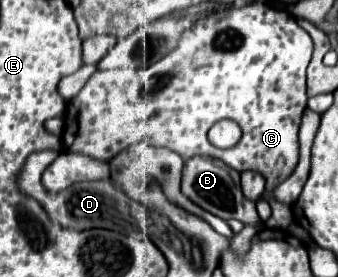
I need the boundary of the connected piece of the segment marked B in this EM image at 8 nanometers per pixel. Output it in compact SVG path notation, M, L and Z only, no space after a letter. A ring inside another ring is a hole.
M198 156L198 158L188 158L184 162L184 170L182 170L182 194L186 194L194 204L198 204L200 208L212 212L214 216L222 218L222 220L230 220L236 218L242 224L252 224L258 226L260 218L256 212L256 204L248 202L240 190L238 184L232 182L230 176L230 168L210 156ZM186 178L186 182L184 182Z

